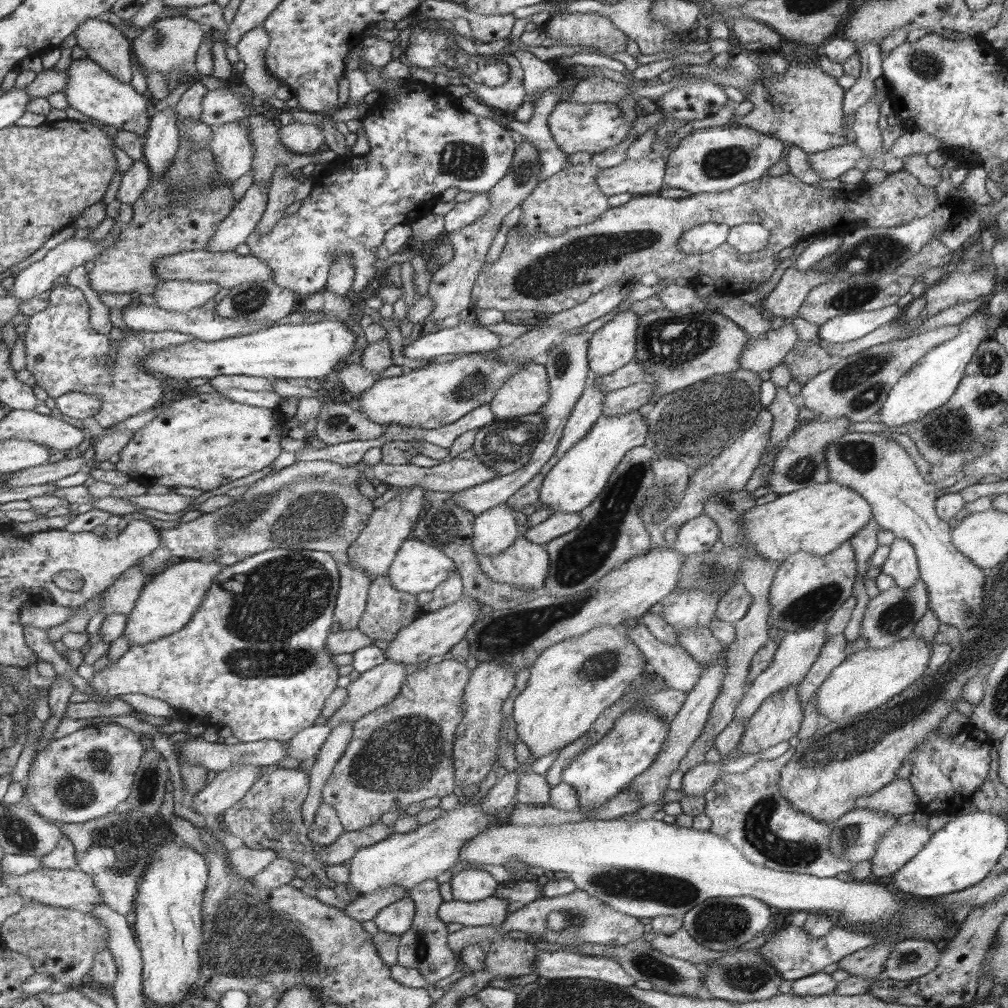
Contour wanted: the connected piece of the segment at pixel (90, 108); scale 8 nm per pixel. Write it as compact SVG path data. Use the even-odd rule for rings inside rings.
M74 60L70 68L65 70L70 82L62 93L66 96L69 106L94 118L103 125L114 126L119 130L136 133L142 140L150 128L152 100L147 95L140 95L131 85L116 81L113 74L106 72L94 60Z

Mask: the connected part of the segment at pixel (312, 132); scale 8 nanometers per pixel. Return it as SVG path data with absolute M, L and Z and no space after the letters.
M295 121L279 127L279 139L288 151L300 155L313 154L325 144L325 136L316 125Z

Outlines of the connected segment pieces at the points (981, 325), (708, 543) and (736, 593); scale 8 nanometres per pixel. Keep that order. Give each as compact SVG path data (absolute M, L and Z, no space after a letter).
M976 311L976 315L966 317L959 324L958 336L934 348L912 370L898 380L893 386L893 390L889 392L884 406L873 419L890 428L902 426L916 422L948 403L953 398L953 394L964 376L965 366L974 356L974 351L982 341L988 340L986 338L986 318L990 318L990 315L986 311Z
M700 515L677 530L674 549L686 557L692 554L702 554L710 551L714 544L721 539L721 530L710 518Z
M738 582L720 596L715 616L724 622L734 624L746 614L751 602L752 595L741 582Z

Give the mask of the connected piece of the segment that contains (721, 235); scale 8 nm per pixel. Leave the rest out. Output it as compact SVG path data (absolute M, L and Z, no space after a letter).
M706 223L692 227L679 240L680 251L689 254L712 252L726 245L730 230L732 228L726 223Z

